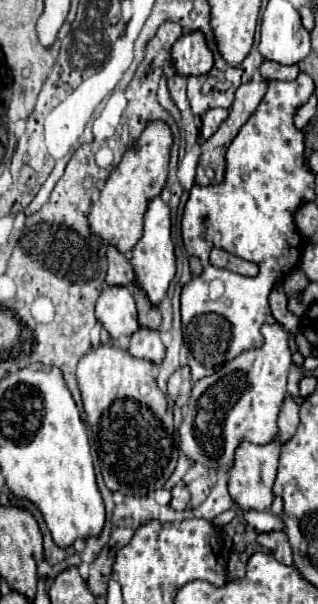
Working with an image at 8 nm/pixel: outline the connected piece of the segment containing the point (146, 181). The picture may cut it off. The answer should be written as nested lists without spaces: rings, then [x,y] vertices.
[[[153,121],[153,125],[147,125],[141,137],[135,141],[135,145],[127,149],[117,169],[109,175],[105,187],[99,193],[99,199],[91,207],[91,233],[117,247],[121,253],[129,253],[141,239],[145,209],[149,201],[153,201],[153,197],[161,193],[167,181],[171,143],[171,131],[163,121]]]

